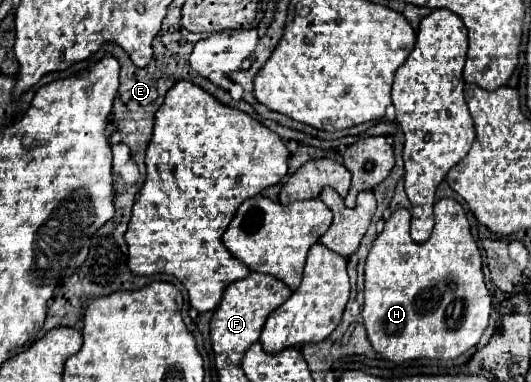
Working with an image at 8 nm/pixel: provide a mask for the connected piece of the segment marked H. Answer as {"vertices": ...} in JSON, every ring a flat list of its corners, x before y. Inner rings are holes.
{"vertices":[[442,198,434,205,434,228,424,244,416,244,410,238,410,212,398,208,388,220,384,230,374,240,364,276,364,326,372,348,382,354,382,358,402,364,416,358,438,358,454,360,468,348,476,346,490,316,490,294,484,284,482,256,472,240,470,224,462,204,454,198]]}

